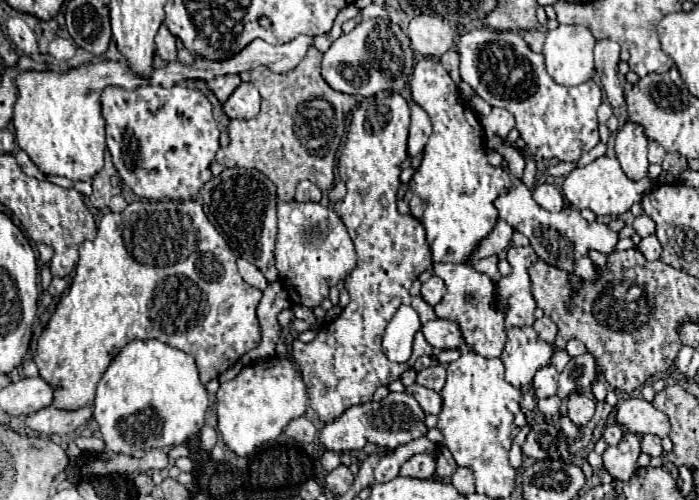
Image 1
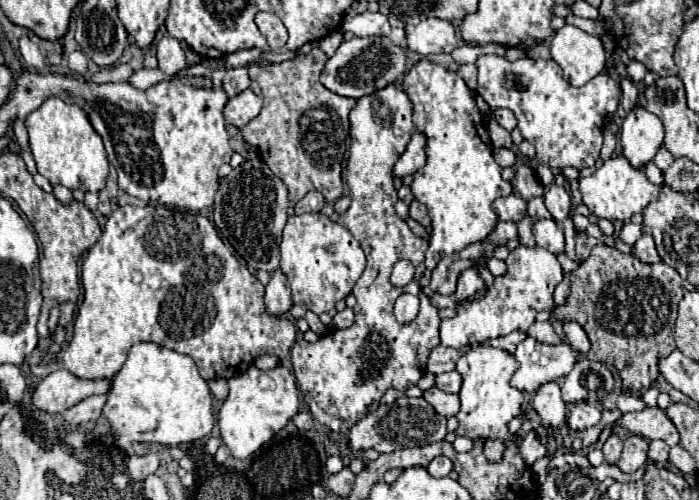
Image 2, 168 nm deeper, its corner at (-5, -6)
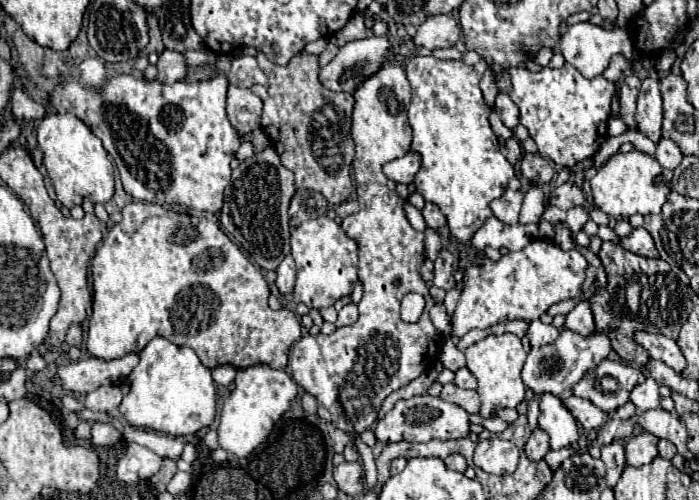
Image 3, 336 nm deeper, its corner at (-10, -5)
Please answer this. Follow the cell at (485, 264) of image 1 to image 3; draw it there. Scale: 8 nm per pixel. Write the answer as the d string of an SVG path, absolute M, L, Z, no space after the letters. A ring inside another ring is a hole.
M459 281L451 291L447 291L447 297L445 297L445 307L447 307L447 313L451 315L459 303L459 297L461 297L461 291L465 289L465 281Z

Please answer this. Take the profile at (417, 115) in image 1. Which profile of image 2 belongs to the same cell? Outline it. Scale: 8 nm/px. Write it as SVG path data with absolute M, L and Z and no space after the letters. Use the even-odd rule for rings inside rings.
M414 134L412 140L408 142L404 154L398 158L398 162L392 168L392 176L404 178L408 174L414 174L426 164L426 152L424 152L424 142L426 138L422 134Z

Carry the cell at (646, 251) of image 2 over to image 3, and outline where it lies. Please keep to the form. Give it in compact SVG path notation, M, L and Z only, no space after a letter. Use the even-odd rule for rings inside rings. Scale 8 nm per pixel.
M637 227L629 237L621 239L621 245L627 251L637 253L637 255L643 255L643 257L659 257L659 253L655 249L655 243L653 243L653 237L643 227Z

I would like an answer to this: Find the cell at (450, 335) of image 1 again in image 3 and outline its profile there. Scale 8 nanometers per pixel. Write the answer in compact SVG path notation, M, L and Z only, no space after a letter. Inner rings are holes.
M533 239L525 249L507 253L499 261L491 261L485 255L477 257L477 251L469 245L457 247L459 267L465 269L465 291L461 293L459 305L453 313L453 337L461 339L471 329L489 329L497 323L523 319L527 323L539 319L551 305L573 299L581 293L585 279L585 257L571 249L561 251L557 245Z

